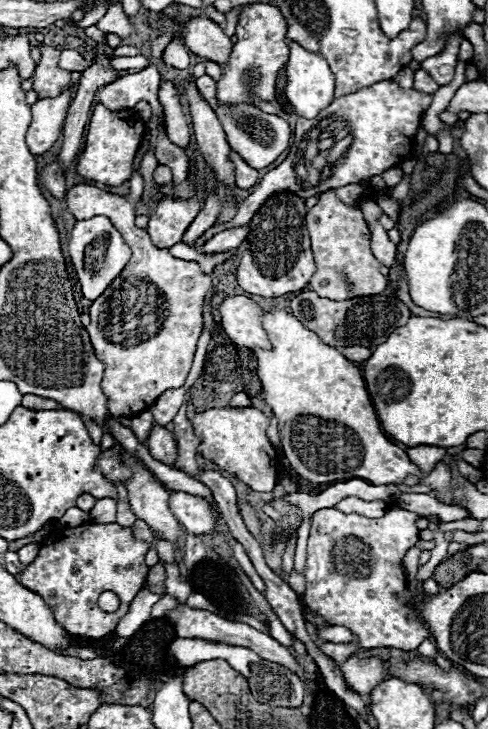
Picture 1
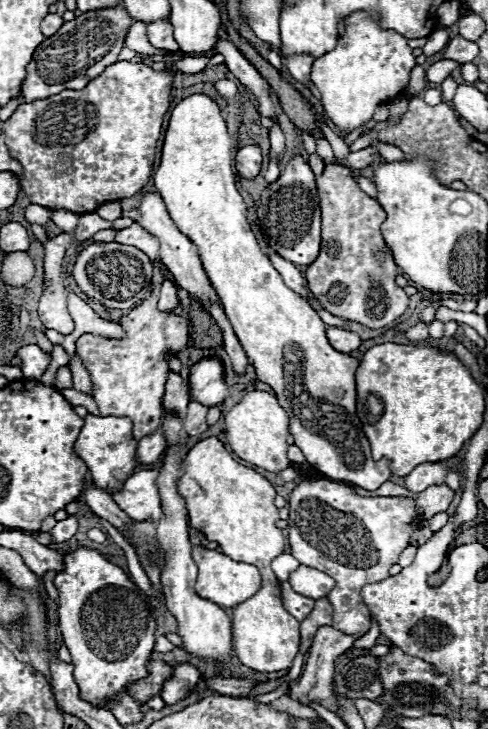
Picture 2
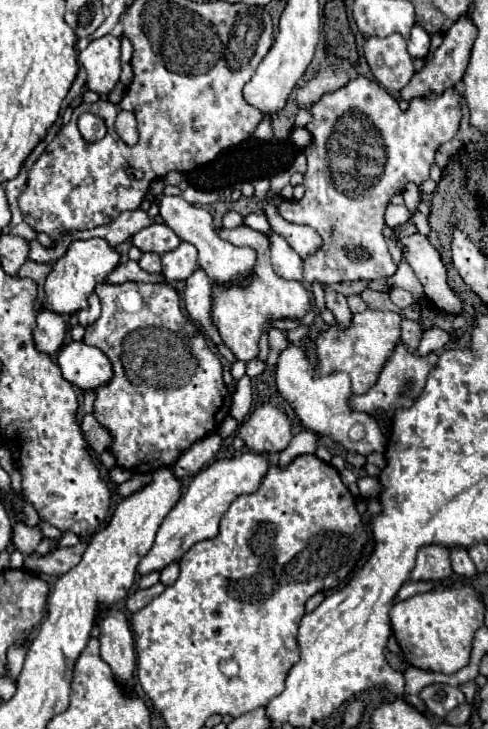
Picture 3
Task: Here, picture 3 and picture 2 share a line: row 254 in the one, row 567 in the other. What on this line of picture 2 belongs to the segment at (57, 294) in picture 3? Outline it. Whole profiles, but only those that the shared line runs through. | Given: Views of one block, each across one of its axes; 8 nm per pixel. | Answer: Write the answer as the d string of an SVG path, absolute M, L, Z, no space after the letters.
M76 546L74 550L64 554L64 568L56 574L54 586L58 590L58 614L60 614L60 630L64 642L72 654L74 678L80 686L80 696L94 706L104 706L118 692L126 690L126 686L134 680L146 678L146 662L150 660L154 638L156 638L156 622L154 610L150 604L150 596L128 578L128 574L116 564L108 562L96 548Z

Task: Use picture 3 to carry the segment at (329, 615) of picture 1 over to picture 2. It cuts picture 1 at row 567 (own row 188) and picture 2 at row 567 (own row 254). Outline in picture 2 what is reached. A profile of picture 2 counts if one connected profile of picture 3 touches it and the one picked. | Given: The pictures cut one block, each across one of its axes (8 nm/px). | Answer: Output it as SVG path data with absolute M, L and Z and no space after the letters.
M304 478L290 494L290 526L288 540L292 556L310 568L330 574L336 586L328 592L328 600L334 608L332 626L348 636L362 636L368 632L372 620L368 608L362 602L360 590L366 584L374 584L390 576L390 566L398 562L400 552L410 544L410 536L418 526L418 516L414 512L414 502L404 496L358 496L354 490L342 482L332 482L324 478Z

